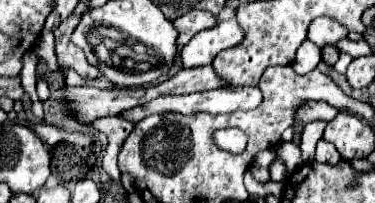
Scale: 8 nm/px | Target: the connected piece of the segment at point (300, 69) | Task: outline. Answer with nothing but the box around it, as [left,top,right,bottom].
[291,39,321,73]

